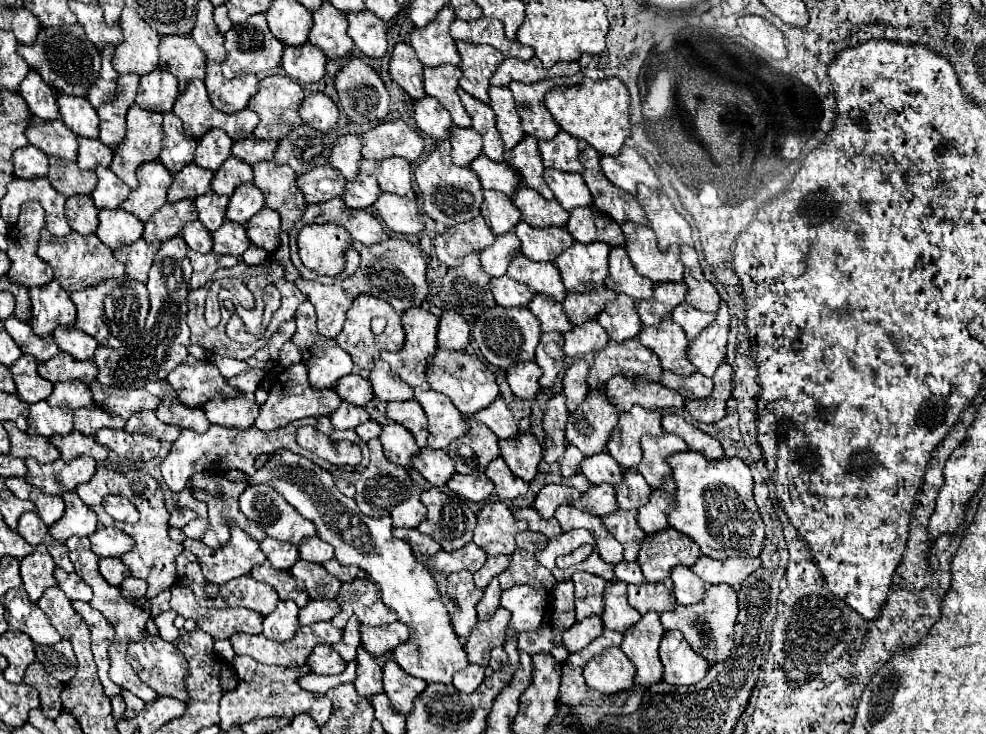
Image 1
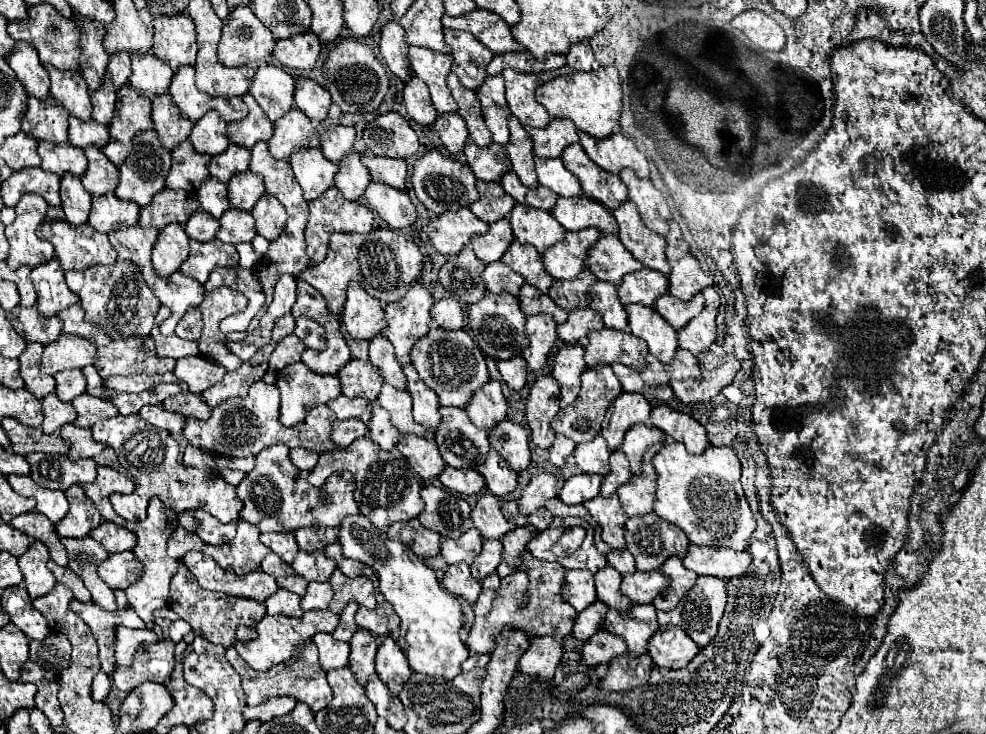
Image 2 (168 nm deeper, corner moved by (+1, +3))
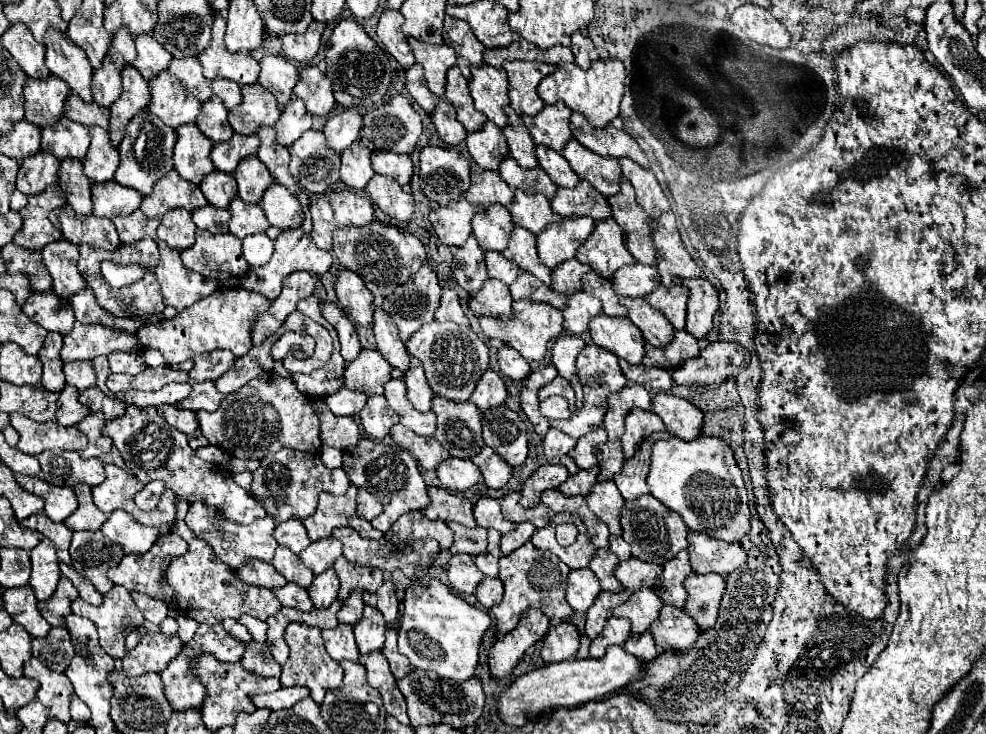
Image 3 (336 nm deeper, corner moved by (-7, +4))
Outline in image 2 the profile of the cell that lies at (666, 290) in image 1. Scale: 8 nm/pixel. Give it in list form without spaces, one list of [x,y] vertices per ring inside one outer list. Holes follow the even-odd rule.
[[[643,268],[637,274],[625,276],[625,280],[617,288],[617,292],[619,292],[619,300],[625,306],[633,304],[633,302],[653,306],[657,302],[657,298],[669,294],[669,278],[655,270]]]

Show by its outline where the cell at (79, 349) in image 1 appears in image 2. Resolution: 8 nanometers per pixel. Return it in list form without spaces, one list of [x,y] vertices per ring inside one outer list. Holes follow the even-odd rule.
[[[79,304],[59,312],[59,318],[63,320],[63,332],[65,334],[81,336],[85,340],[91,340],[97,346],[107,346],[111,342],[101,328],[95,328],[95,324],[87,324],[83,320],[83,310],[79,308]]]

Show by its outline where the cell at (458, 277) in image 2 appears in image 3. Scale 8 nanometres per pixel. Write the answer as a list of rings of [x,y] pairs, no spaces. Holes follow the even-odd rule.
[[[471,235],[471,239],[465,241],[465,245],[461,245],[455,251],[451,271],[453,271],[455,281],[467,293],[475,293],[481,289],[483,281],[487,279],[487,273],[485,273],[483,249],[477,245],[477,239],[473,235]]]

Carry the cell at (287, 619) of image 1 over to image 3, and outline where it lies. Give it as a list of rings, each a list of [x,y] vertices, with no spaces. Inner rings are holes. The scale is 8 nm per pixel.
[[[287,583],[281,589],[273,589],[273,593],[281,601],[283,607],[295,607],[299,611],[311,611],[313,609],[313,603],[307,595],[307,589],[303,589],[297,583]]]

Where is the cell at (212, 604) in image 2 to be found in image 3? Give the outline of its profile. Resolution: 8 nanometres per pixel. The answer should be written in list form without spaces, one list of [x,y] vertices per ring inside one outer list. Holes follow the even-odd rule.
[[[177,521],[173,525],[173,531],[179,533],[189,543],[189,553],[185,557],[175,559],[175,563],[171,563],[171,573],[167,571],[167,581],[171,583],[171,587],[177,593],[179,609],[183,615],[195,619],[197,623],[215,625],[227,617],[239,619],[243,613],[249,613],[257,619],[267,619],[269,615],[275,615],[281,609],[281,603],[273,595],[271,589],[255,587],[255,585],[241,581],[237,577],[237,571],[227,567],[223,561],[219,561],[211,549],[211,545],[205,539],[197,537],[185,525],[185,521]]]

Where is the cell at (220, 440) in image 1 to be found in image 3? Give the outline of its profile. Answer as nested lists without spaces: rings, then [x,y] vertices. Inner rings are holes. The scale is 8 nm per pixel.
[[[273,371],[263,375],[265,377],[259,375],[243,385],[243,389],[227,395],[217,411],[199,411],[197,419],[203,435],[217,447],[221,447],[227,439],[227,453],[237,459],[263,459],[267,453],[283,447],[317,453],[321,449],[319,415],[309,405],[309,399],[297,391],[293,379],[279,377]]]

